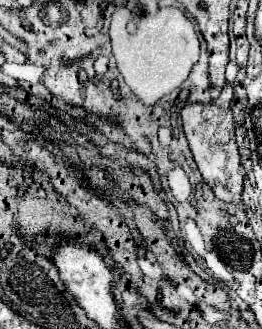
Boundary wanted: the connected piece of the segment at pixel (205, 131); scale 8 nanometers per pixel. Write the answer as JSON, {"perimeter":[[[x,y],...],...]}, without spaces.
{"perimeter":[[[227,82],[221,96],[209,104],[191,104],[181,110],[183,118],[183,130],[189,142],[189,148],[193,152],[193,158],[197,162],[199,172],[203,174],[203,180],[211,186],[213,194],[231,204],[241,204],[243,194],[243,174],[235,144],[235,126],[233,126],[233,114],[231,114],[231,98],[233,98],[233,84]]]}

